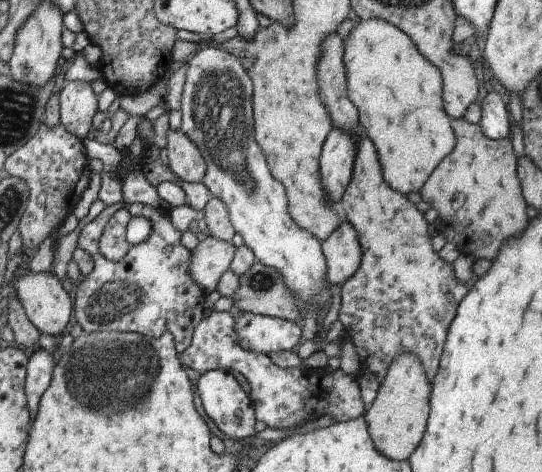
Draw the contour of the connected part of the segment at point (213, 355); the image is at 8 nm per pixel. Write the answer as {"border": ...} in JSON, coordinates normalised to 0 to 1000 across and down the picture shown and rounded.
{"border":[[[391,661],[386,672],[375,672],[360,691],[349,731],[328,748],[334,773],[373,792],[382,784],[404,782],[445,790],[459,811],[458,841],[469,867],[469,886],[500,909],[537,913],[555,892],[566,894],[600,879],[618,894],[638,894],[670,879],[673,852],[662,837],[655,792],[637,792],[625,778],[611,788],[601,788],[600,778],[585,784],[561,775],[517,780],[489,750],[445,737],[430,691],[426,661]]]}

